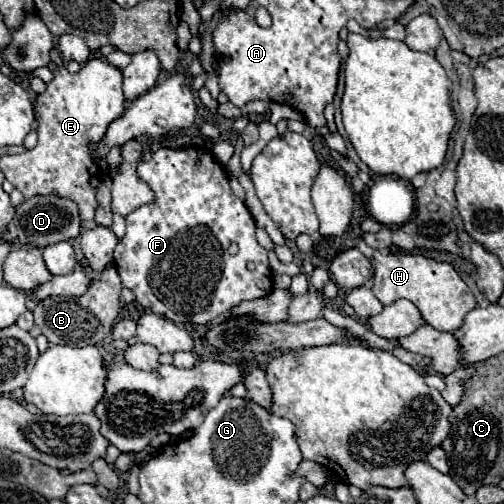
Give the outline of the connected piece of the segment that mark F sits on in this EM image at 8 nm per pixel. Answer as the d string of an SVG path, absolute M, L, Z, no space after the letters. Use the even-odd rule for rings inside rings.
M187 146L187 148L159 148L149 162L139 162L137 166L137 174L143 182L147 182L151 186L151 190L155 192L155 202L147 204L147 206L141 206L137 210L133 210L125 220L127 220L127 234L119 240L117 248L115 248L115 266L117 266L117 272L121 276L121 282L123 286L131 288L133 294L135 294L135 300L143 306L143 308L149 308L153 310L155 314L161 314L169 320L173 320L175 324L209 324L213 322L217 316L223 316L227 314L231 308L235 308L239 302L243 300L257 300L257 298L263 298L267 296L271 290L273 290L273 282L271 282L271 270L269 270L269 264L267 264L267 250L257 242L255 238L255 220L251 216L251 212L245 208L243 200L239 200L231 186L229 186L229 176L225 172L225 168L215 160L213 152L207 150L207 148L201 148L201 146ZM231 244L237 244L237 254L229 254L229 246Z

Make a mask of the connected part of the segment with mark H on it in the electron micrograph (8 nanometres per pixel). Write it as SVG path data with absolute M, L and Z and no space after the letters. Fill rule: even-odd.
M375 250L375 272L373 272L373 292L377 300L411 300L425 322L443 332L455 332L461 328L463 318L475 308L475 296L467 284L459 278L457 270L447 262L435 262L421 254L386 253Z

